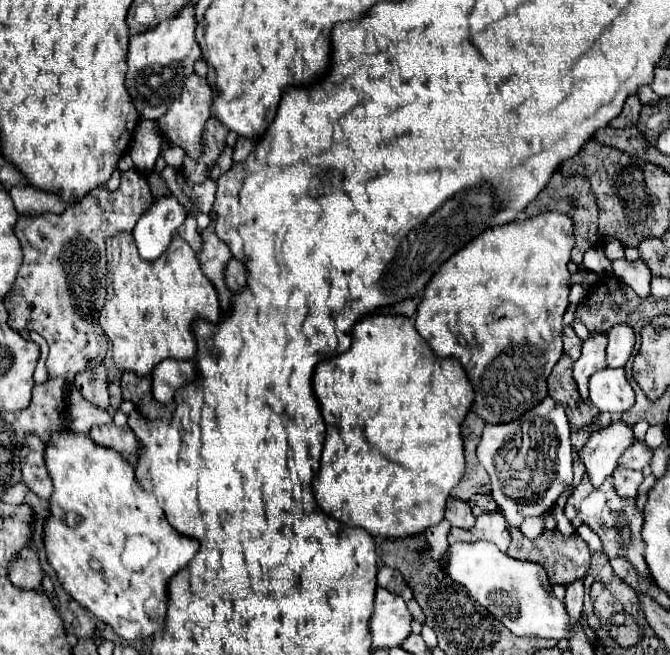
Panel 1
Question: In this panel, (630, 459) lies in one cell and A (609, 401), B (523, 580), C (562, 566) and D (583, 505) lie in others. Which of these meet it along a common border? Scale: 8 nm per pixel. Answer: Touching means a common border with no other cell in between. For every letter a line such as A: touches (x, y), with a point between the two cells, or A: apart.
A: apart
B: apart
C: apart
D: apart

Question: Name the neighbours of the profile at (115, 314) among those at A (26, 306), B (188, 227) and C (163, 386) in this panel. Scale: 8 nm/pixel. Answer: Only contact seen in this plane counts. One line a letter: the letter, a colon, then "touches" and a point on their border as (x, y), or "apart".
A: touches (107, 282)
B: touches (186, 243)
C: touches (167, 359)

